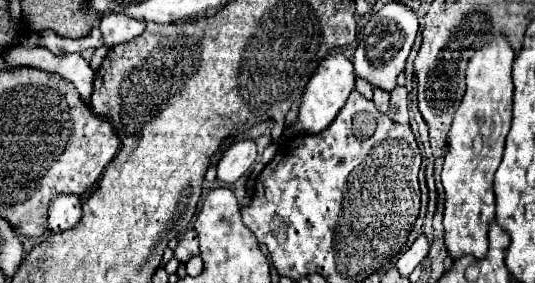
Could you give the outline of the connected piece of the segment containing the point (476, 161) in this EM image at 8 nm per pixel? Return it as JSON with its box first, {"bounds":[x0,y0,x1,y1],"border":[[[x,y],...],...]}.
{"bounds":[442,38,514,260],"border":[[[504,38],[478,50],[466,68],[466,92],[448,132],[442,184],[446,192],[444,244],[452,260],[466,254],[484,258],[488,250],[488,228],[494,222],[492,180],[504,154],[504,140],[512,122],[512,62],[514,52]]]}

